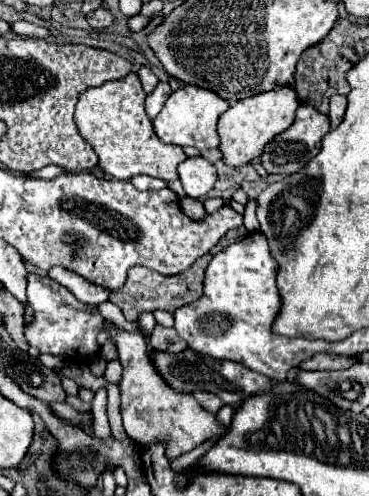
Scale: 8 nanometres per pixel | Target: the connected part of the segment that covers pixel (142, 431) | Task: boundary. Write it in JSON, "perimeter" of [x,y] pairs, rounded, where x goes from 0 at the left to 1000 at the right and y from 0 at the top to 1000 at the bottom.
{"perimeter":[[[317,657],[290,661],[295,669],[295,685],[312,694],[317,702],[317,726],[333,738],[333,782],[328,782],[328,839],[333,839],[333,863],[344,871],[344,879],[355,887],[366,887],[382,899],[404,899],[409,891],[442,891],[447,907],[453,907],[453,923],[474,927],[491,915],[545,899],[550,891],[572,887],[572,883],[593,883],[610,879],[621,871],[621,863],[610,863],[583,835],[561,831],[539,810],[528,810],[528,802],[518,794],[496,794],[469,786],[447,766],[436,766],[436,754],[425,750],[425,742],[415,738],[415,722],[404,714],[398,690],[377,669],[339,669]]]}

